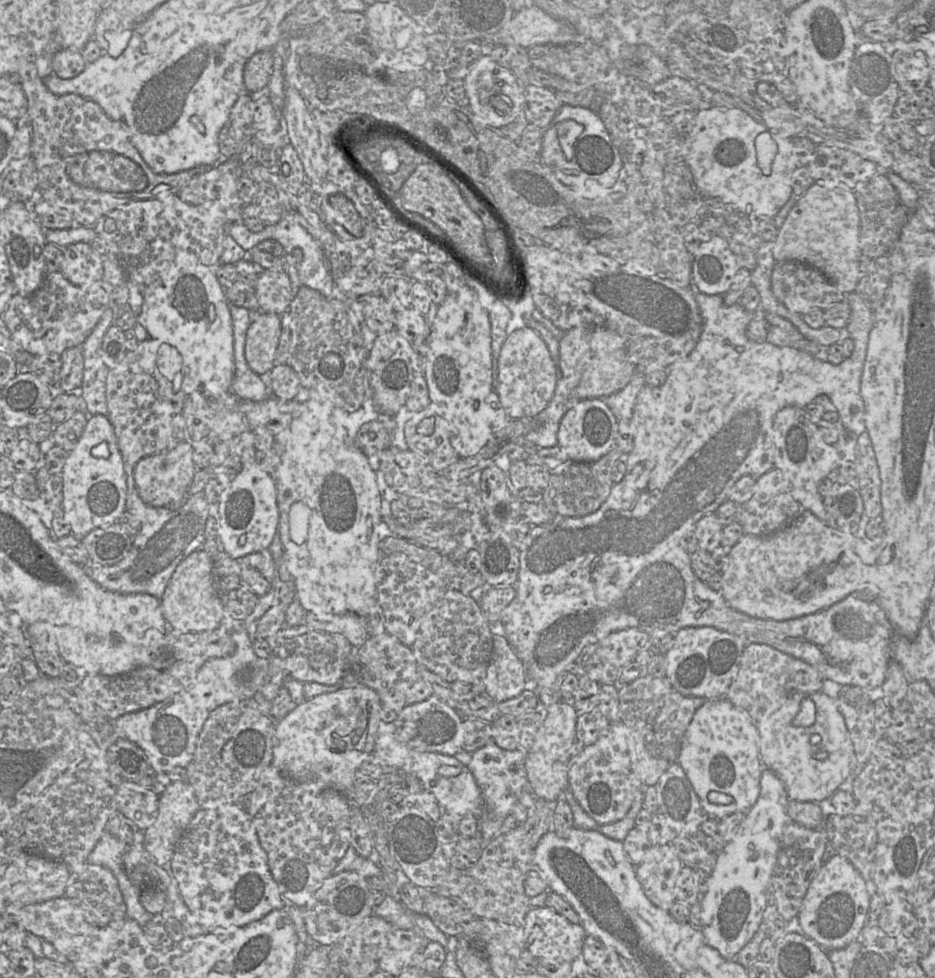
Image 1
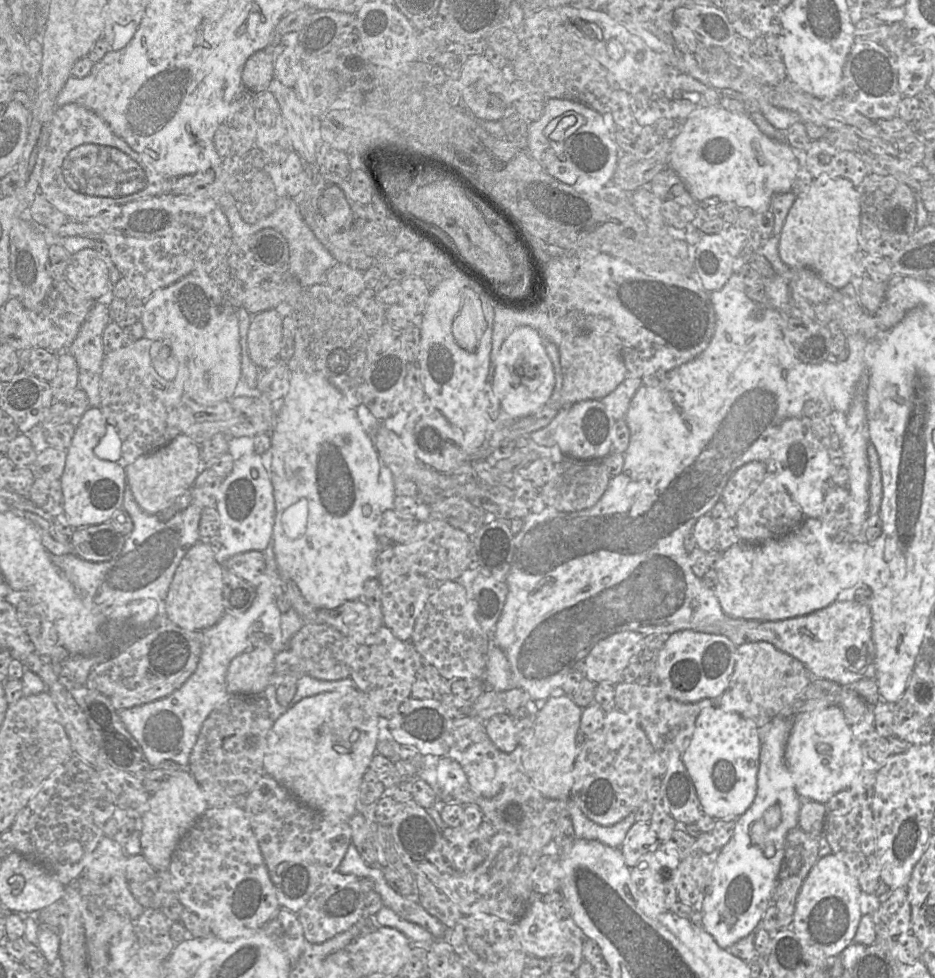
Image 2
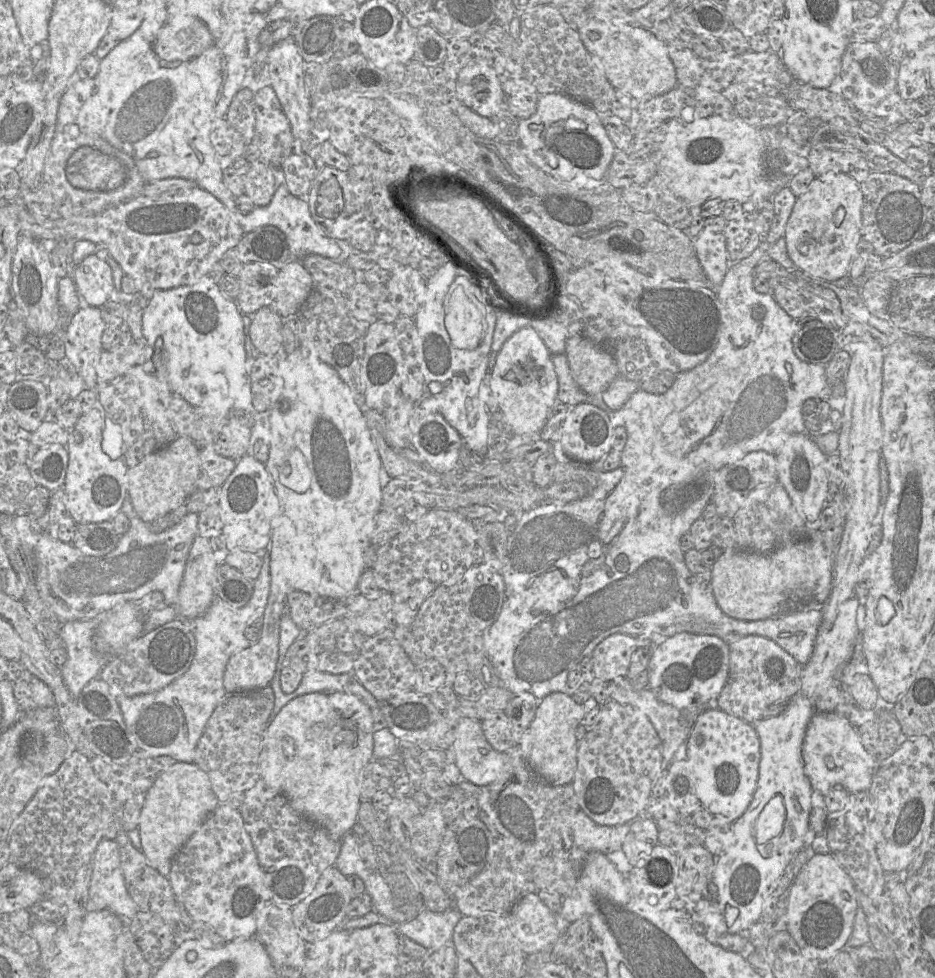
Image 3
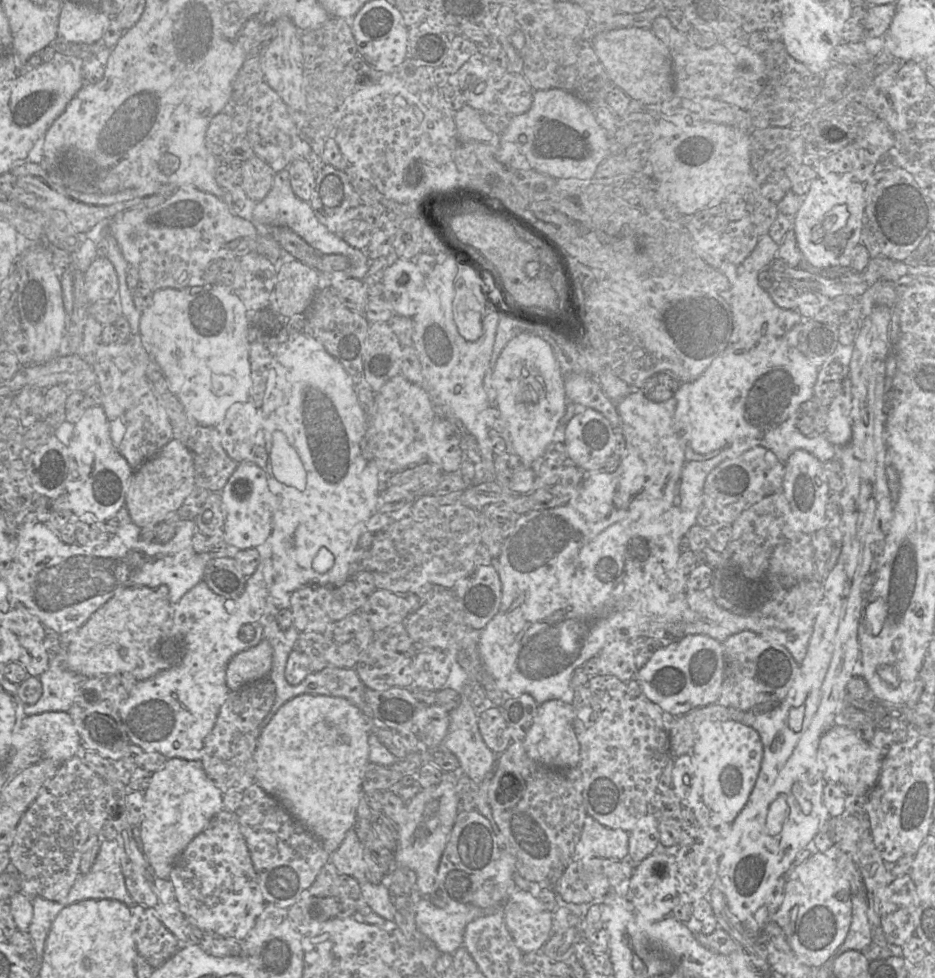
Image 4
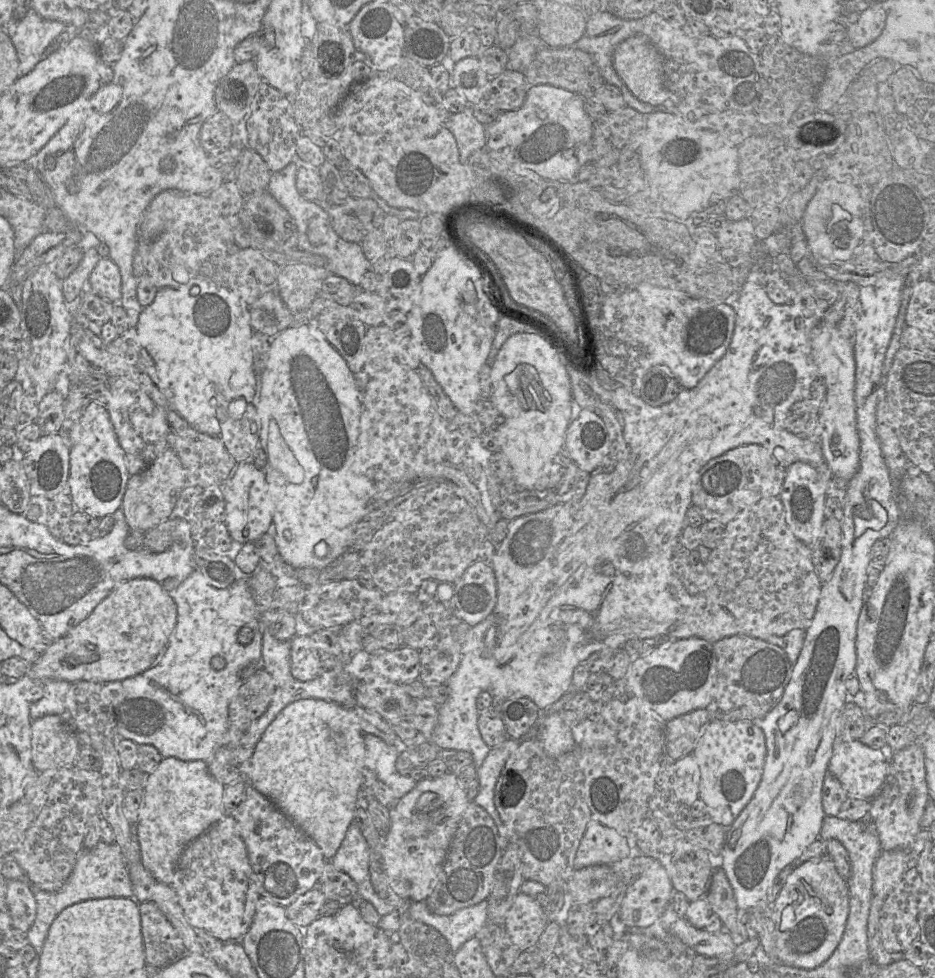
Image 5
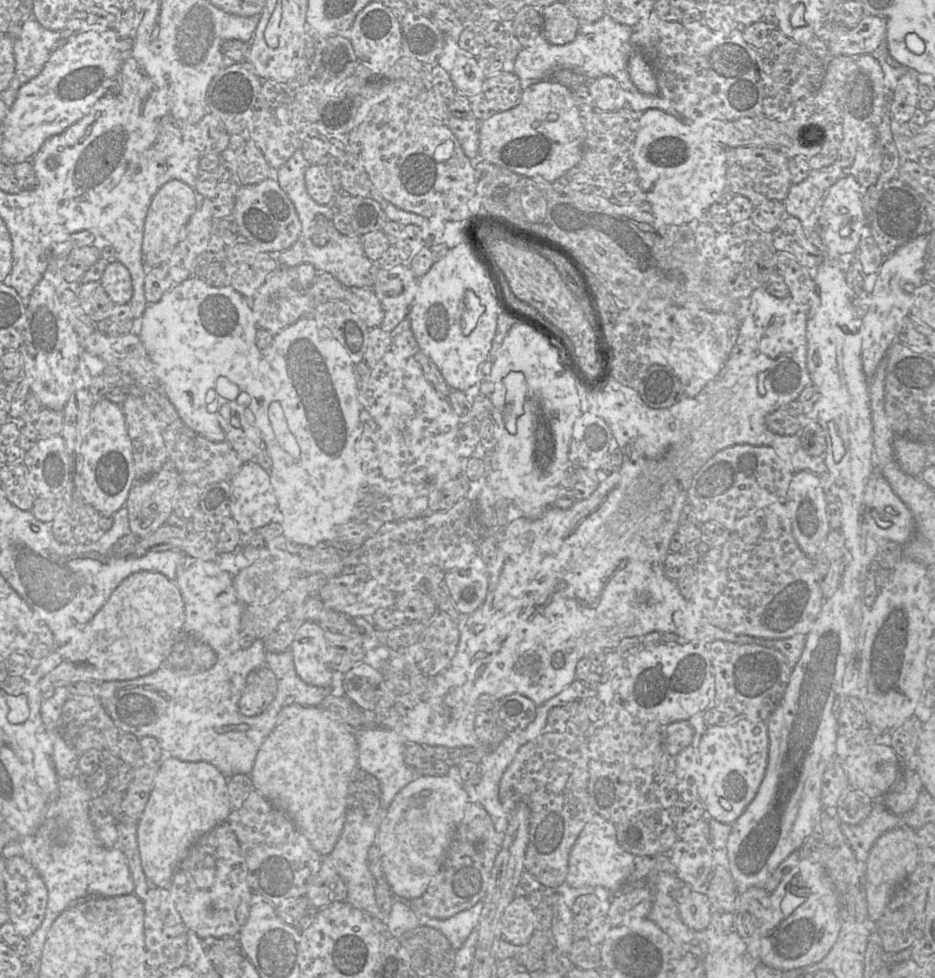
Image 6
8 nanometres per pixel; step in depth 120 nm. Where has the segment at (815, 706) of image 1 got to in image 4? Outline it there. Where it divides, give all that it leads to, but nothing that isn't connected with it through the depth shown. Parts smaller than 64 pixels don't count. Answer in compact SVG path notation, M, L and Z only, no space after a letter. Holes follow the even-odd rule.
M833 725L821 737L818 757L826 783L839 784L847 794L867 795L877 783L883 757L870 744L862 740L845 725Z

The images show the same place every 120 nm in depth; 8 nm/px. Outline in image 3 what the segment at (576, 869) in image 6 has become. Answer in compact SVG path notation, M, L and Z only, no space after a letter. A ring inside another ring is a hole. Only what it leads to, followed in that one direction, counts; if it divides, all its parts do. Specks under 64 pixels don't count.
M579 810L573 820L572 840L575 847L587 854L599 852L604 855L622 850L630 824L601 826Z

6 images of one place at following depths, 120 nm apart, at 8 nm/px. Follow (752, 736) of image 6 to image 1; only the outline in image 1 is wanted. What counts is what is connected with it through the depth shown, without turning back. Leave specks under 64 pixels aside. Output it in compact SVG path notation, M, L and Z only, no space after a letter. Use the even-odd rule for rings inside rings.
M726 697L706 700L695 712L683 737L677 763L688 777L703 810L718 819L736 812L747 813L758 800L765 766L760 757L756 723ZM711 791L730 795L733 802L713 804L708 800Z

